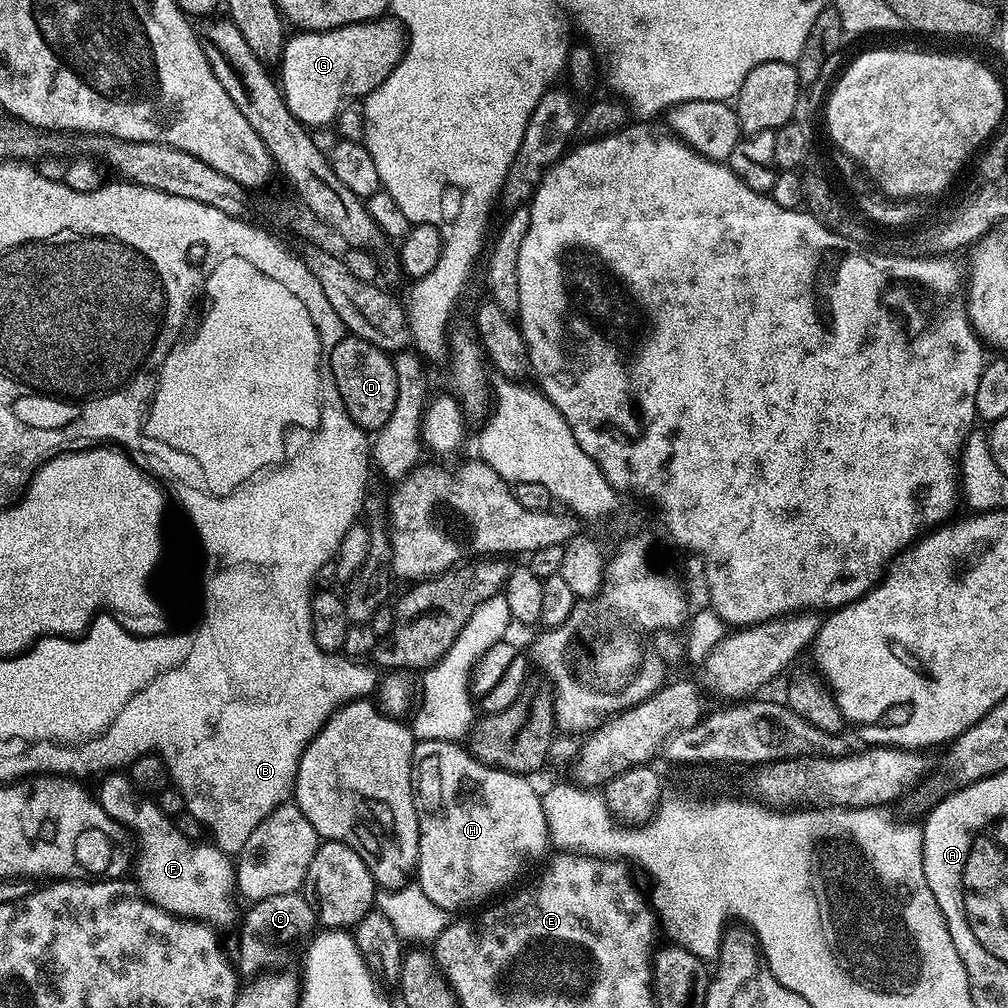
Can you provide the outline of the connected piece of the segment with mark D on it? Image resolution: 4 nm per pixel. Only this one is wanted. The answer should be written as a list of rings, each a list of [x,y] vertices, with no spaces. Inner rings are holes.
[[[346,334],[327,356],[326,367],[332,371],[332,381],[336,387],[335,395],[342,398],[346,414],[350,414],[350,418],[357,426],[369,434],[375,434],[386,425],[390,414],[394,411],[398,395],[395,366],[389,353],[362,338]]]

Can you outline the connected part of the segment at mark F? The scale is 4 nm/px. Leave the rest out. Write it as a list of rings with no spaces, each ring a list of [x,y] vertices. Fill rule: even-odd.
[[[113,770],[100,782],[98,799],[102,810],[123,824],[138,845],[134,880],[144,896],[173,916],[203,920],[213,926],[230,923],[236,916],[238,901],[233,857],[216,847],[215,843],[204,844],[178,834],[173,817],[166,815],[151,795],[141,792],[123,771]]]

